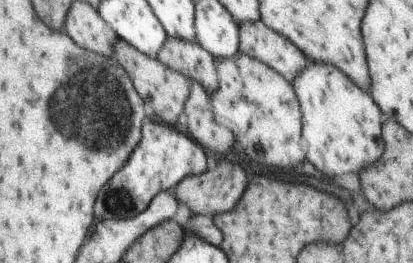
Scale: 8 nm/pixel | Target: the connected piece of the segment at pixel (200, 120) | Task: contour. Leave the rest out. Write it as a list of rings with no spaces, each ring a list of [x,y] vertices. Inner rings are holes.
[[[191,79],[191,91],[185,101],[185,129],[205,151],[223,155],[232,149],[235,137],[226,126],[213,120],[208,96],[203,87]]]

